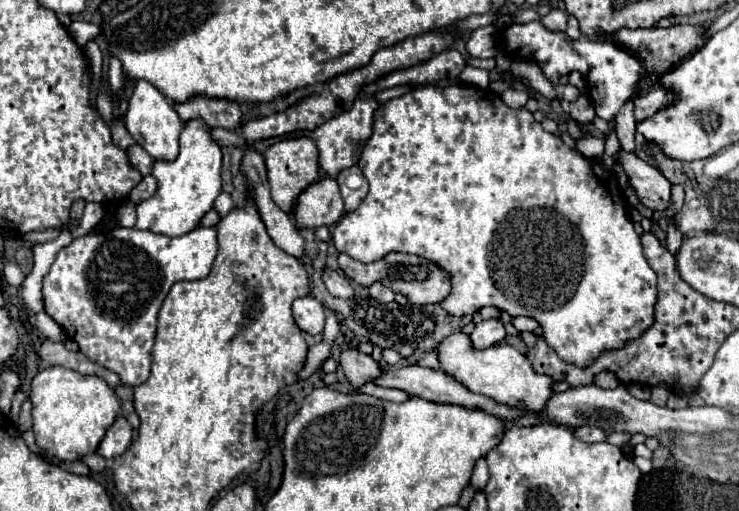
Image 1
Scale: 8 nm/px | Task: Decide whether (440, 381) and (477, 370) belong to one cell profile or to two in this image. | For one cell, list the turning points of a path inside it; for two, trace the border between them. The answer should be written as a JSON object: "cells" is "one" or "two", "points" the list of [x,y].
{"cells":"two","points":[[442,369],[446,374],[452,375],[458,382],[461,382],[470,392],[480,393],[482,396],[492,398],[498,404],[524,409],[526,413]]}

